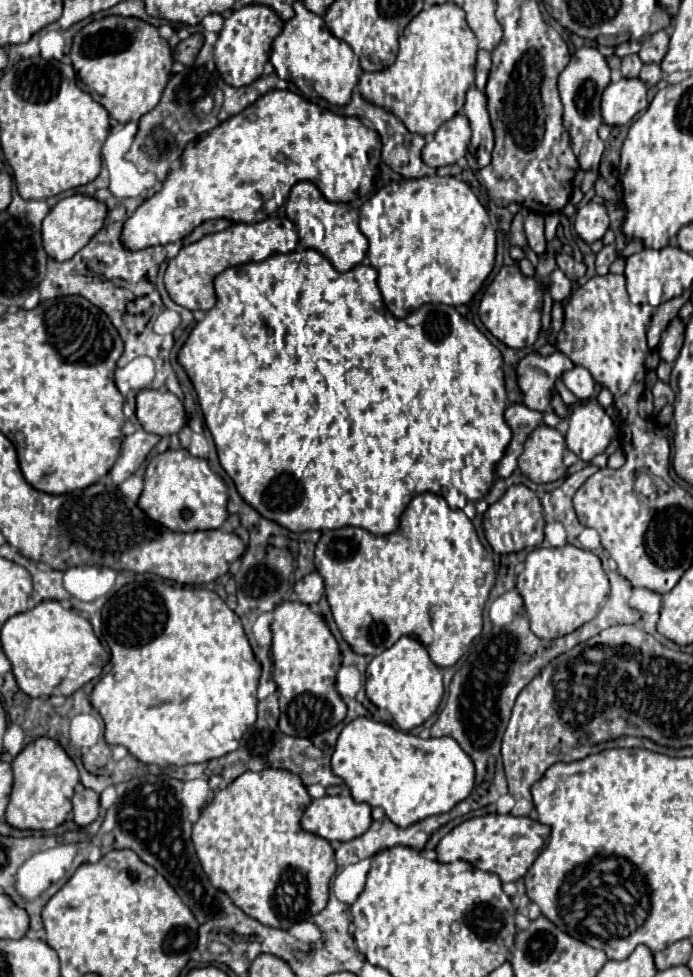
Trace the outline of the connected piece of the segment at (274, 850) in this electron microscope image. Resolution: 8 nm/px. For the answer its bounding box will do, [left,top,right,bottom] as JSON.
[193,768,337,930]

